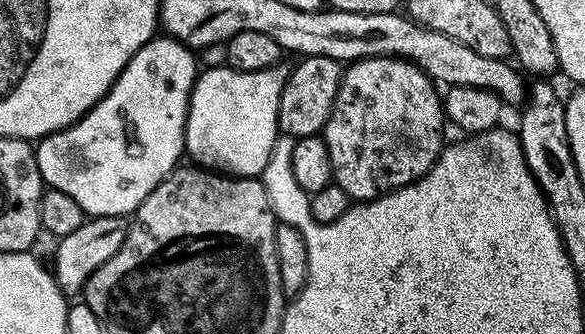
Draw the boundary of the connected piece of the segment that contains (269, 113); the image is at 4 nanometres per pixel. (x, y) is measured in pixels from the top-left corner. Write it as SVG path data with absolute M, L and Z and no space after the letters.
M227 65L201 70L188 100L188 124L184 145L191 162L207 170L233 177L260 177L269 170L272 146L278 136L278 101L284 88L286 71L277 65L261 71L233 71Z

